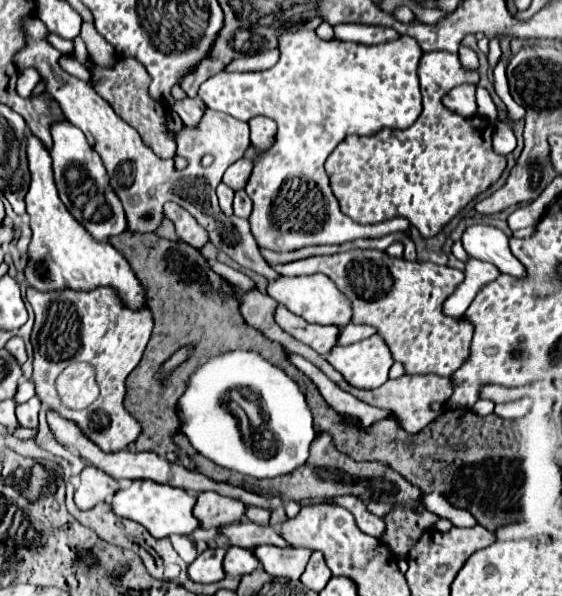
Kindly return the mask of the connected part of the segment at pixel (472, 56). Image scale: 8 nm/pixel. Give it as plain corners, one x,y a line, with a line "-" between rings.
460,47
460,59
462,59
462,63
468,67
468,69
476,69
478,67
478,57
476,57
476,53
472,51
472,49
468,49
468,47

